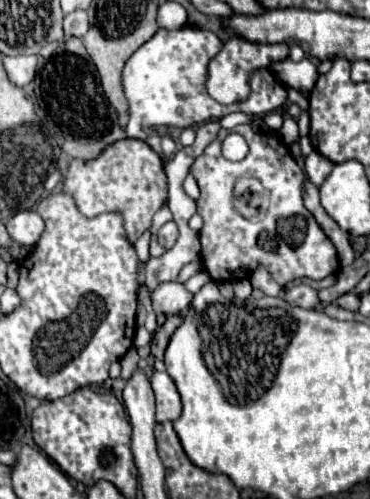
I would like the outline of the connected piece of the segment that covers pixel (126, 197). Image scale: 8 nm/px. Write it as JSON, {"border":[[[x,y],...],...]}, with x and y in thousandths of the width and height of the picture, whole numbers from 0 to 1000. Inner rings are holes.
{"border":[[[327,279],[295,291],[262,319],[219,323],[197,319],[181,339],[170,383],[197,391],[214,423],[230,435],[262,435],[273,427],[327,427],[338,435],[338,463],[354,487],[408,455],[414,431],[451,399],[451,351],[441,343],[435,315],[376,279]]]}

